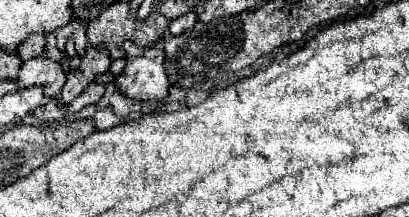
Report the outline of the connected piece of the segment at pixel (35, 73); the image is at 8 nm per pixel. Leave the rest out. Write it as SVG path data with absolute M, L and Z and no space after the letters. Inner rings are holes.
M43 55L43 57L29 59L27 63L21 65L17 83L21 89L37 85L43 89L45 97L57 97L63 89L65 73L59 63L55 63Z

